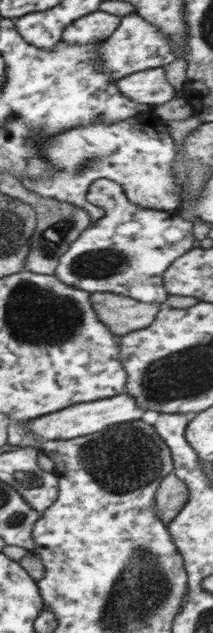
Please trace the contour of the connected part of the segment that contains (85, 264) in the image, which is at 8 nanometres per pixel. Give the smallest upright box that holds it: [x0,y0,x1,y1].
[54,179,197,303]

